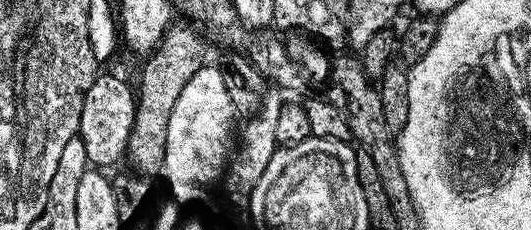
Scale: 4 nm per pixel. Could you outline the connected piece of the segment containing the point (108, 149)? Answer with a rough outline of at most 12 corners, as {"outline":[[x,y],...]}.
{"outline":[[102,73],[87,88],[79,137],[93,168],[126,157],[135,90]]}

